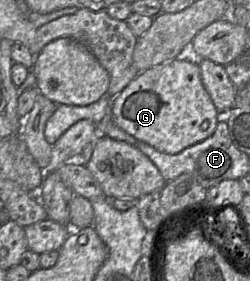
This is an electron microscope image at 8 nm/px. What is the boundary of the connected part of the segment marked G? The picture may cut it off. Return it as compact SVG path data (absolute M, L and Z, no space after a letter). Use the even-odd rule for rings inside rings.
M188 56L140 73L111 100L113 121L120 129L169 155L209 138L218 124L218 112L203 86L198 60Z

